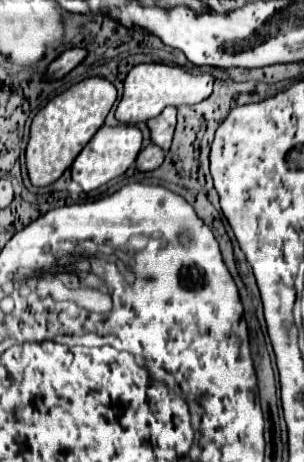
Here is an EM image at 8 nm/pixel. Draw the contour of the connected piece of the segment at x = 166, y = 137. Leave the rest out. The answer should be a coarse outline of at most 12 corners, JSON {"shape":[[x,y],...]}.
{"shape":[[168,106],[146,122],[152,142],[168,152],[176,108]]}

